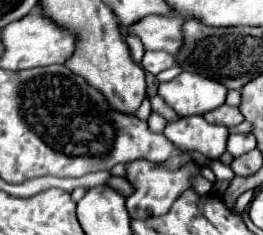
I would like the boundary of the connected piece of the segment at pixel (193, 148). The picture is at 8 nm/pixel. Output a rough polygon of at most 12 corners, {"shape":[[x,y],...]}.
{"shape":[[202,116],[166,124],[162,134],[182,152],[216,160],[228,128]]}

